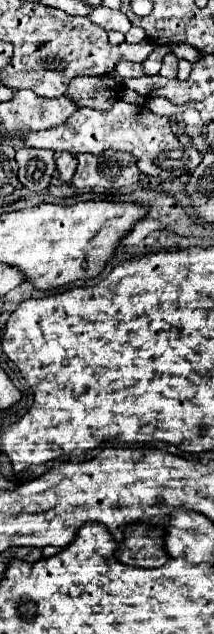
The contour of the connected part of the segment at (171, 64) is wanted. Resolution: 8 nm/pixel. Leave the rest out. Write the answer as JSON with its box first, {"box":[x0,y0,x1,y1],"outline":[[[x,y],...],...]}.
{"box":[159,51,177,77],"outline":[[[171,51],[163,57],[163,65],[161,65],[159,75],[163,75],[163,77],[177,77],[177,57],[171,55]]]}

